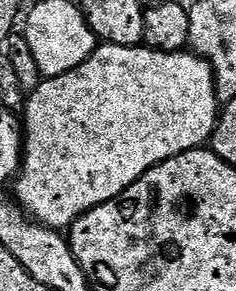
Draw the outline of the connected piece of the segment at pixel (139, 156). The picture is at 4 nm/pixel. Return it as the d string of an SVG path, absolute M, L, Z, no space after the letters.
M98 45L94 52L84 60L78 68L64 73L62 76L54 78L43 78L42 84L29 92L28 98L24 103L24 162L21 165L20 174L17 176L18 195L17 202L26 208L27 212L37 222L45 223L46 226L55 229L69 228L86 211L91 211L96 205L106 203L110 199L115 199L117 195L128 190L132 184L144 174L145 171L151 171L153 167L165 159L171 159L181 155L183 151L193 151L201 148L202 143L211 138L214 134L214 128L218 126L220 118L220 91L216 86L216 76L213 66L201 54L191 53L189 50L181 51L156 51L152 47L139 45L137 47L116 47L113 45Z

